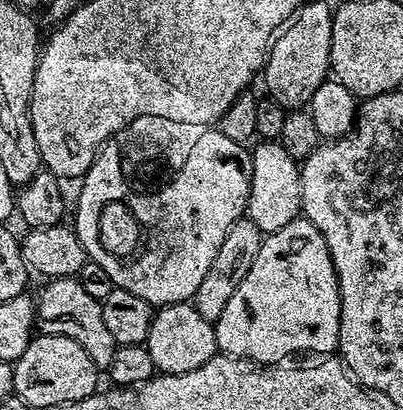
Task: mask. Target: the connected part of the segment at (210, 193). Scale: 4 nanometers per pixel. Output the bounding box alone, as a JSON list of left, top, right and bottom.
[72,127,252,307]

